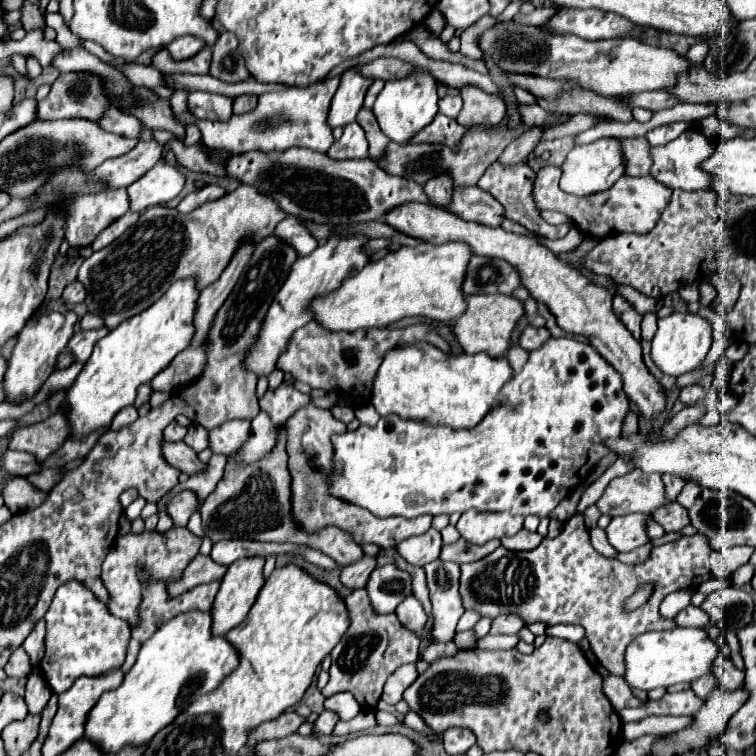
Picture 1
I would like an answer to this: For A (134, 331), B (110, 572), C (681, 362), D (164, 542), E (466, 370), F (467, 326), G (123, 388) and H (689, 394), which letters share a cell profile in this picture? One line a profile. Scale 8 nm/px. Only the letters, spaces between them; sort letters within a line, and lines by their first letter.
A G
B D
C
E
F
H

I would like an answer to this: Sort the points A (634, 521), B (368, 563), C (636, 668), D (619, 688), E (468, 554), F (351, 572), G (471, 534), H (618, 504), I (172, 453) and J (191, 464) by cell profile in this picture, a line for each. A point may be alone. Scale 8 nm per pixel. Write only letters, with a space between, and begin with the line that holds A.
A
B F
C
D
E
G
H
I J

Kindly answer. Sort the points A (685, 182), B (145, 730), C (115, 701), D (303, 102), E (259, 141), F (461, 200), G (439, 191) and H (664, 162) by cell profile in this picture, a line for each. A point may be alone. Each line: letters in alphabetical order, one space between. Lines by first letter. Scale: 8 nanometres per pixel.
A H
B C
D E
F
G

